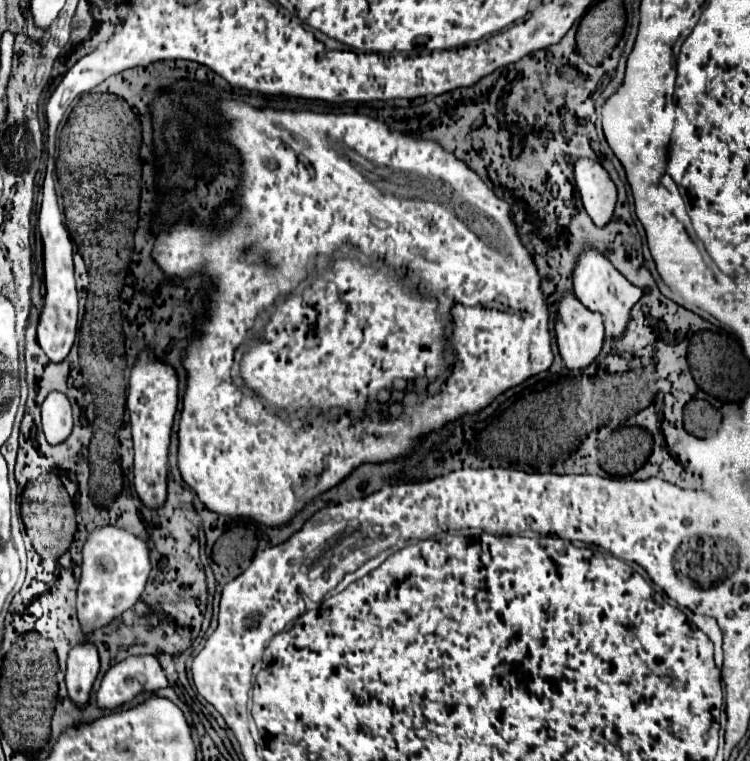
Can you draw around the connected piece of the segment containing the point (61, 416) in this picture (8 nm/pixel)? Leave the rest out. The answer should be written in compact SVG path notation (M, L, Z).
M50 392L42 404L42 430L48 444L62 444L72 432L72 408L62 392Z

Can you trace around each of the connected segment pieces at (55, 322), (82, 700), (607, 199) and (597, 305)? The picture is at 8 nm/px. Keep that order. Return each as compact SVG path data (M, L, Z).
M44 180L42 194L44 194L44 200L42 200L42 210L40 210L40 234L42 234L42 244L44 244L46 296L44 296L40 324L38 324L38 342L42 350L46 352L46 356L58 364L72 350L76 334L78 334L78 294L76 294L74 268L72 268L72 240L64 226L62 212L58 208L54 180Z
M88 642L78 644L70 650L68 670L66 670L66 690L68 690L68 698L78 708L84 708L90 702L90 694L98 670L100 670L98 652L92 644Z
M578 158L574 162L574 180L586 212L596 226L604 226L612 218L616 204L616 186L608 172L592 158Z
M586 248L586 252L578 258L574 268L574 294L576 298L590 310L598 312L604 320L604 332L608 340L618 340L626 332L630 322L630 310L640 300L642 290L630 284L600 252L594 248Z

